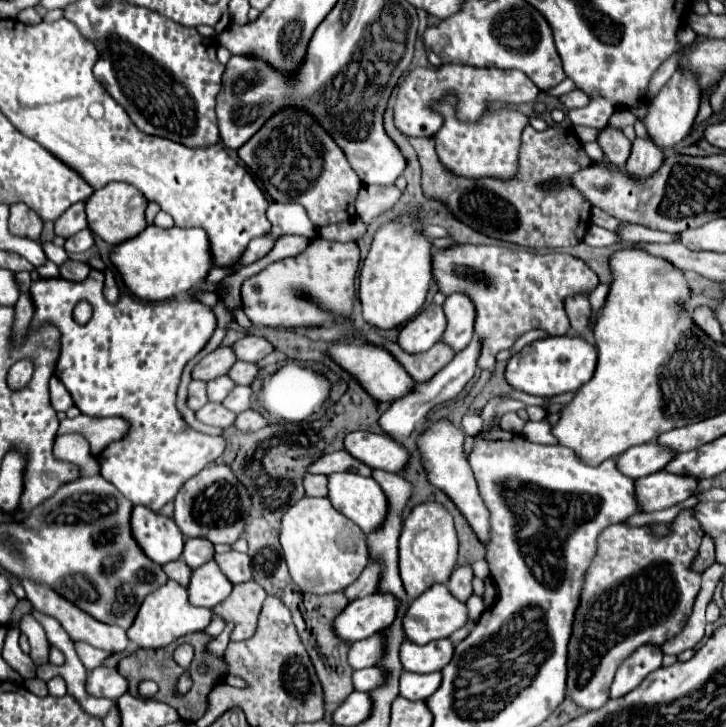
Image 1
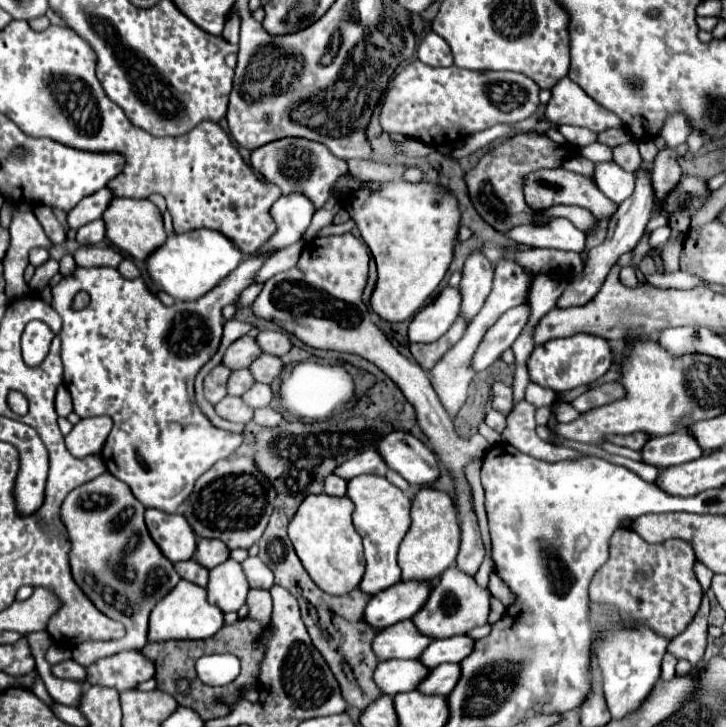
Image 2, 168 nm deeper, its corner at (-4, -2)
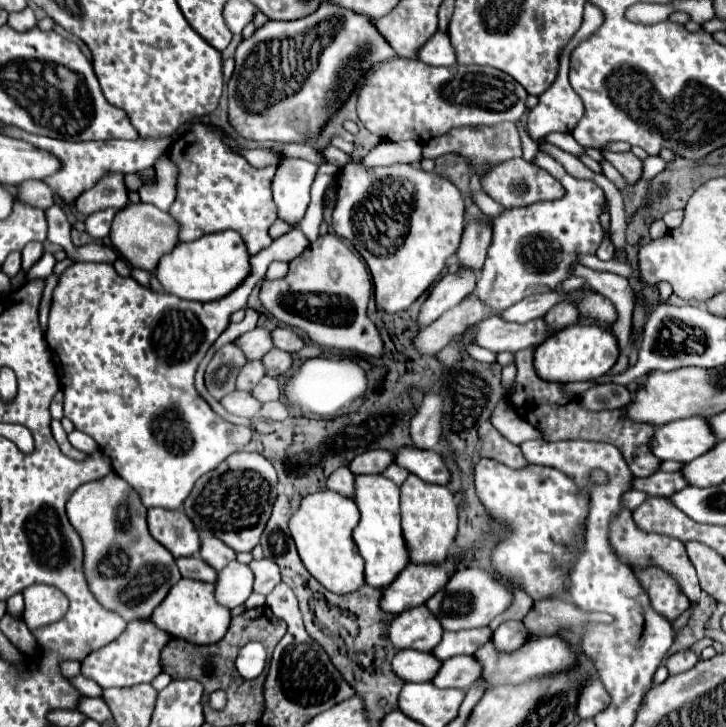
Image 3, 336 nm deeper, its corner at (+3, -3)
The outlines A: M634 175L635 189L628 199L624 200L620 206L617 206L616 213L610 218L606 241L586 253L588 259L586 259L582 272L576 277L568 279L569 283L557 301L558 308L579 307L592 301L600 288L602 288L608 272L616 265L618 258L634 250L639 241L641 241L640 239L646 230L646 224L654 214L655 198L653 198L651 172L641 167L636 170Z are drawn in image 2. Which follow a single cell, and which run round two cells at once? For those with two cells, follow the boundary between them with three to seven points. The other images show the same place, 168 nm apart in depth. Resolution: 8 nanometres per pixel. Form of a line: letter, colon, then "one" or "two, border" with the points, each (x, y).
A: one

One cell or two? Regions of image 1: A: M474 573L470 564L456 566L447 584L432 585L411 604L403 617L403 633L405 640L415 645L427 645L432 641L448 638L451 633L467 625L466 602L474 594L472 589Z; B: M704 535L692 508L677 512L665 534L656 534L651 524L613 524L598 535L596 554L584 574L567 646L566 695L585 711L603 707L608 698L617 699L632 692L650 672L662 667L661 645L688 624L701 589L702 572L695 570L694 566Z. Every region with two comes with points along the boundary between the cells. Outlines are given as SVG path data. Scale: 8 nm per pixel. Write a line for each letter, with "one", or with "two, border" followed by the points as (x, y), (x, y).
A: two, border (447, 584), (448, 591), (464, 604)
B: two, border (660, 646), (644, 644), (626, 657), (617, 666), (610, 683), (609, 697)

